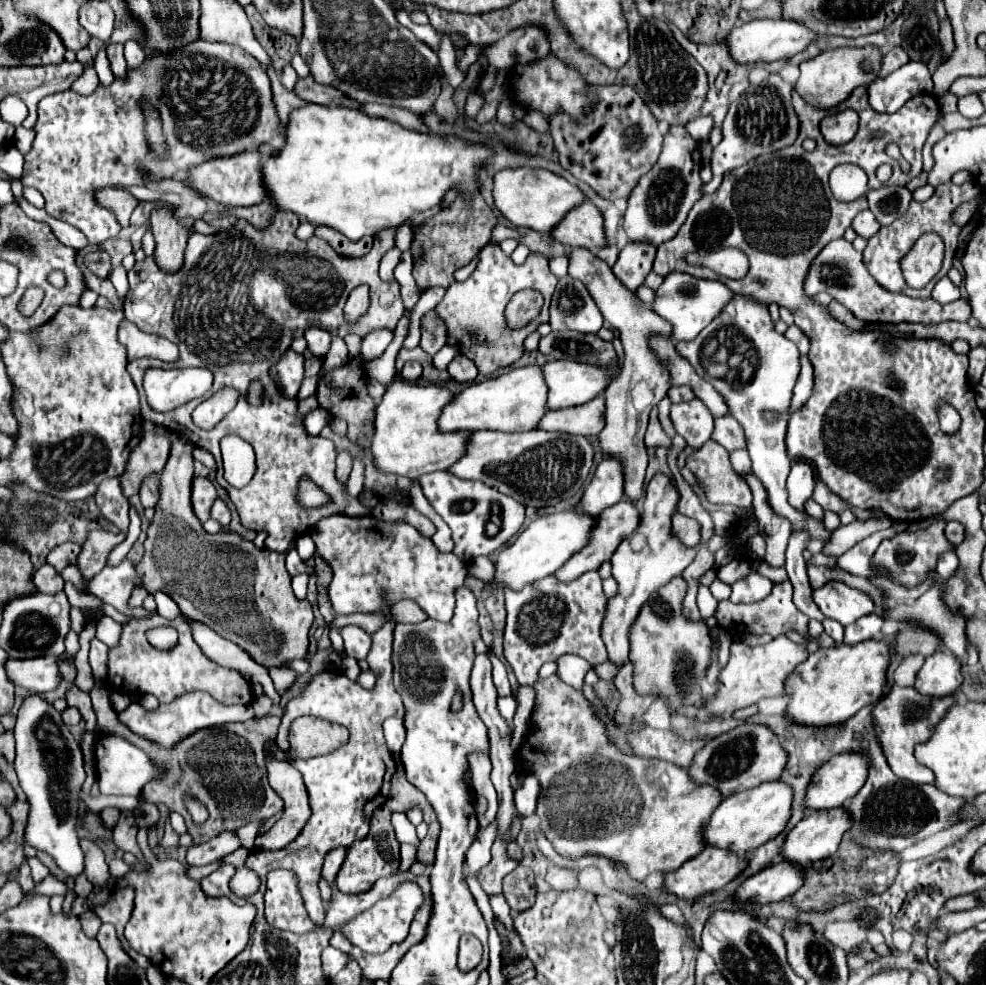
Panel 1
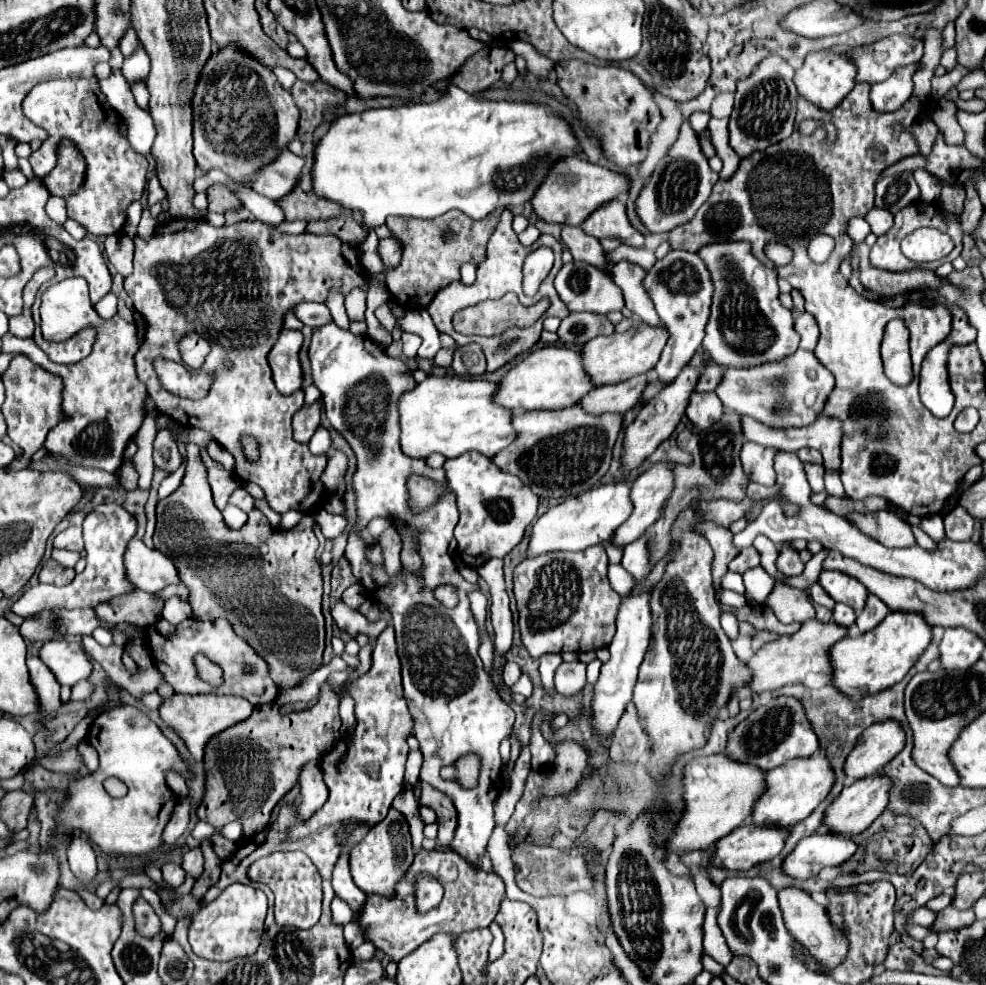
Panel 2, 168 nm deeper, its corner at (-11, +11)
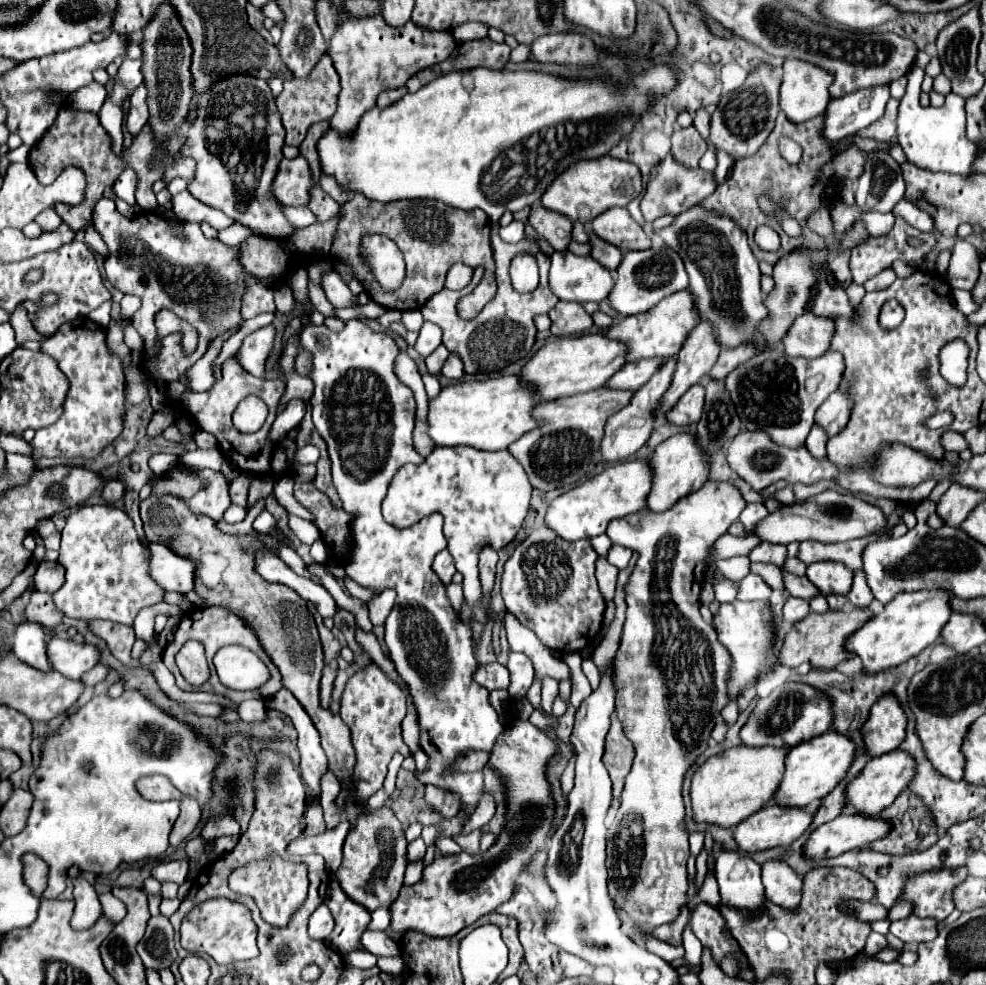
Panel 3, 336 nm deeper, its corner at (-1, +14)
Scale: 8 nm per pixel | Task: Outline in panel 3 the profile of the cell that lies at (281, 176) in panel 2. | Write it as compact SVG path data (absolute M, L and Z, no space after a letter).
M304 156L282 160L278 176L274 180L274 194L284 206L306 206L310 202L312 186L312 172Z

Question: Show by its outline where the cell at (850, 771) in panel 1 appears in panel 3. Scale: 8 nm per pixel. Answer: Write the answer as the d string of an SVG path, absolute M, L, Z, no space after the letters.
M884 694L870 710L870 718L866 720L864 744L870 756L882 756L902 744L906 738L908 716L894 694Z

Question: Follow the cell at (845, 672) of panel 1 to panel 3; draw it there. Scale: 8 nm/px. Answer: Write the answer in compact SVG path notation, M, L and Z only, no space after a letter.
M922 590L922 592L902 592L884 610L868 620L866 626L856 630L846 646L850 652L858 654L864 660L866 672L880 672L886 668L894 668L908 658L920 654L926 646L934 644L940 636L944 624L948 622L950 610L950 592L946 590Z

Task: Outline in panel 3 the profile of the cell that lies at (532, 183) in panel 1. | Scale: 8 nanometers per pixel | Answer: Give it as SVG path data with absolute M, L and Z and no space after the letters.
M602 156L598 160L582 160L578 164L572 164L550 188L542 194L540 204L544 208L562 212L572 222L580 222L586 228L590 228L590 222L600 216L602 212L610 208L624 208L628 206L638 194L642 192L642 174L636 164L618 160L612 156Z

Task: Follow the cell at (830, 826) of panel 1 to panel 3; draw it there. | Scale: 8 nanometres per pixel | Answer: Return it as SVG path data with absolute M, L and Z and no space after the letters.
M892 750L886 752L882 756L874 756L866 768L858 774L856 780L850 782L848 786L848 802L854 806L854 812L866 814L866 816L878 816L884 808L888 808L896 796L908 788L908 784L912 782L912 778L916 776L916 762L914 758L904 752L904 750Z

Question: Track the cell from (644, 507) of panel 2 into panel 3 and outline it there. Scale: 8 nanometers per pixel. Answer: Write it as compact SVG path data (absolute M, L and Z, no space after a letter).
M674 434L654 450L650 462L654 468L654 484L648 496L648 508L654 512L668 510L682 496L688 496L690 492L702 488L710 472L710 456L698 446L696 436L692 434Z

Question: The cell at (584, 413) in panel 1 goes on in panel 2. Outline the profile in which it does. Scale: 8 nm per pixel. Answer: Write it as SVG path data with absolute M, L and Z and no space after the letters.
M638 375L636 379L628 379L624 383L614 383L614 385L604 385L590 389L578 405L584 411L590 411L592 415L602 415L602 413L626 413L636 405L640 399L644 387L648 383L646 375Z

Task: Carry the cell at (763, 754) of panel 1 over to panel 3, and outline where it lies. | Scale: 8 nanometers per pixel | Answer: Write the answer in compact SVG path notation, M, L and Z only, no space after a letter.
M792 682L792 684L778 686L774 694L758 700L756 710L748 718L746 726L740 730L740 738L748 746L772 744L772 746L794 748L796 744L802 744L814 736L828 732L832 722L834 722L834 712L828 696L818 692L814 686Z

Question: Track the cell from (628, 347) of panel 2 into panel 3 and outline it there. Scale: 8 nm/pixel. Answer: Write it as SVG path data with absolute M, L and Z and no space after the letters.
M680 290L660 300L648 312L622 318L622 322L616 322L604 334L614 340L622 340L628 346L628 362L634 362L640 358L654 358L654 356L668 358L680 352L684 340L688 338L688 334L698 322L700 322L700 314L696 312L696 306L694 306L694 294L690 290Z

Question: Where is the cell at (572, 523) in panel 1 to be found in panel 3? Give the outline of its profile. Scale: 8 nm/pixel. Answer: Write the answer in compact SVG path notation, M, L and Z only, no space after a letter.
M636 458L630 462L608 466L598 476L558 496L548 508L546 526L554 528L568 542L604 534L610 520L624 518L628 514L634 514L646 508L646 498L650 494L652 478L654 478L654 470L648 458Z

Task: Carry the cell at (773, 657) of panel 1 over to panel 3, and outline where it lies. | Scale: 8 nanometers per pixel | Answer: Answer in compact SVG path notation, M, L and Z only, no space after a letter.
M852 608L848 614L842 610L828 610L824 614L814 614L810 612L804 620L800 620L796 624L796 628L792 632L786 634L784 646L780 650L780 666L800 666L804 662L810 662L814 668L818 670L830 670L836 668L840 662L850 660L854 654L846 650L846 638L850 634L854 634L862 624L866 624L872 618L872 612L860 610L860 608Z

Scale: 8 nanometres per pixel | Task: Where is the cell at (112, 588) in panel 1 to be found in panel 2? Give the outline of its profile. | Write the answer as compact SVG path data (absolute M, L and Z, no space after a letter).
M136 535L124 551L126 579L142 591L156 593L170 583L180 583L174 563L156 549L150 549Z

